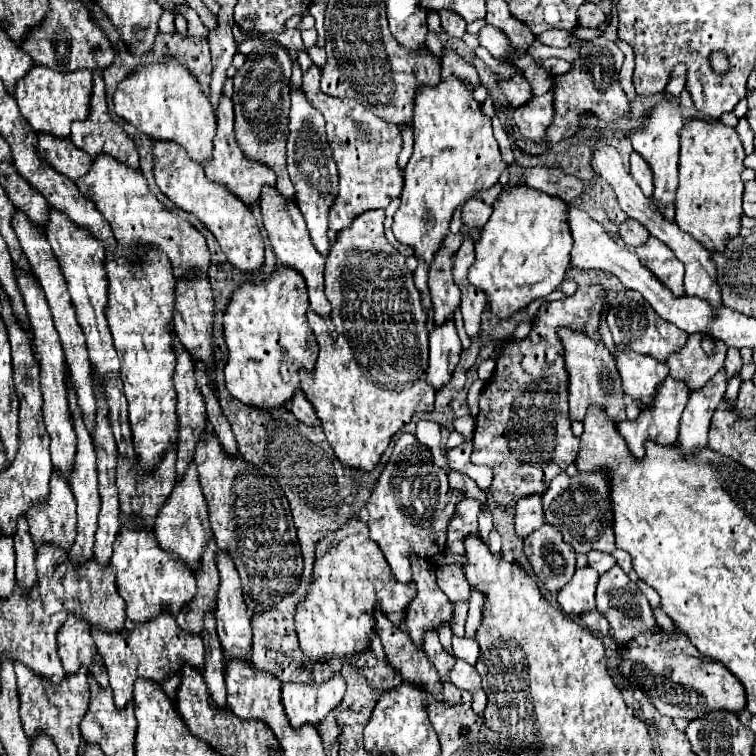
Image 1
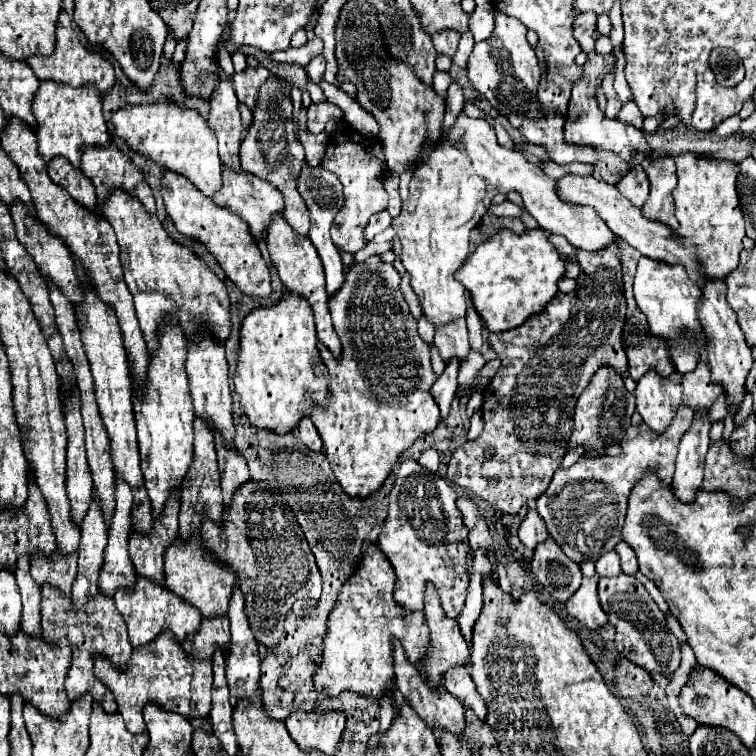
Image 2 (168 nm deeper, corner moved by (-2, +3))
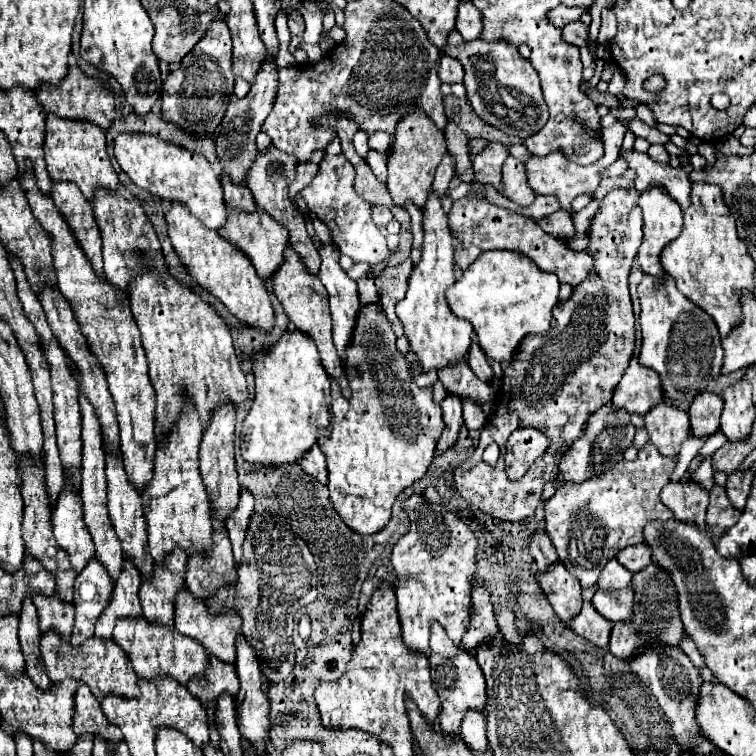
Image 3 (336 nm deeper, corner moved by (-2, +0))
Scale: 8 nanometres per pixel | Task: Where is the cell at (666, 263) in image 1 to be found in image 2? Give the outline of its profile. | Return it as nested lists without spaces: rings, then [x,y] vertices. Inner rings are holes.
[[[640,257],[634,277],[634,299],[638,309],[646,315],[650,335],[666,341],[670,361],[678,375],[696,369],[700,361],[700,347],[706,345],[706,333],[698,317],[700,293],[702,291],[692,285],[692,281],[688,281],[688,275],[680,265],[666,265],[662,261]]]

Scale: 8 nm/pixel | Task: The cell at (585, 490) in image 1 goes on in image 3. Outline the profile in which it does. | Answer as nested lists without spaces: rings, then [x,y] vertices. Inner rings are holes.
[[[642,448],[634,462],[620,462],[614,470],[604,472],[600,476],[592,476],[592,480],[584,480],[584,484],[562,484],[552,498],[544,502],[546,512],[546,532],[558,552],[558,558],[564,566],[576,576],[582,588],[590,588],[596,584],[598,576],[584,576],[584,568],[604,568],[608,560],[612,560],[622,548],[634,546],[642,542],[642,528],[650,520],[670,520],[672,512],[662,504],[660,490],[670,482],[670,476],[678,464],[678,456],[668,458],[660,456],[656,448]]]

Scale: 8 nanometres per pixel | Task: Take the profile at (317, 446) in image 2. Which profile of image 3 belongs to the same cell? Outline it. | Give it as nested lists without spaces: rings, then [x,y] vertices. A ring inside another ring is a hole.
[[[314,444],[308,450],[308,456],[304,456],[304,460],[300,460],[304,472],[312,474],[318,482],[326,484],[328,480],[328,470],[326,470],[326,460],[324,460],[324,452],[318,448],[318,444]]]

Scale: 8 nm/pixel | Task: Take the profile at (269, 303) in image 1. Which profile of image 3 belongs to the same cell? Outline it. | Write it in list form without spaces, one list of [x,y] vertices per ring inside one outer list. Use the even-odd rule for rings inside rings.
[[[298,328],[294,330],[284,330],[282,338],[276,340],[276,344],[272,344],[272,348],[260,350],[254,360],[252,360],[252,372],[254,372],[254,382],[256,382],[256,396],[252,400],[250,410],[244,416],[242,422],[242,458],[252,462],[252,464],[260,464],[260,466],[280,466],[284,462],[296,462],[306,450],[310,450],[310,446],[318,440],[318,430],[326,430],[330,426],[330,382],[328,382],[328,374],[324,372],[324,366],[320,364],[320,354],[316,344],[312,344],[310,336],[304,336],[304,332],[300,332]]]

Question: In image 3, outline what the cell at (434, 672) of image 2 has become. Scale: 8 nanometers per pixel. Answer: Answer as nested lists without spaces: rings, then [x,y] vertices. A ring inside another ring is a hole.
[[[432,624],[430,634],[432,636],[430,636],[430,658],[428,660],[430,660],[430,670],[432,670],[432,684],[442,702],[438,724],[440,724],[442,732],[456,734],[456,732],[460,732],[460,724],[462,724],[466,710],[470,710],[470,708],[484,710],[486,684],[484,684],[482,668],[478,666],[472,652],[464,650],[464,646],[456,646],[448,638],[448,634],[444,632],[444,628],[440,624]]]

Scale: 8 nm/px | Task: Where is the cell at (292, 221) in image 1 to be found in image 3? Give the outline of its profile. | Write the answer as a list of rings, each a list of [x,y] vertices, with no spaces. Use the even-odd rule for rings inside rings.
[[[292,246],[284,248],[284,264],[280,264],[280,268],[276,270],[276,276],[272,276],[272,290],[278,296],[278,300],[282,302],[290,322],[298,328],[304,330],[306,334],[310,334],[318,346],[320,358],[322,358],[322,366],[326,368],[326,372],[330,376],[334,376],[342,388],[342,394],[348,398],[350,396],[350,386],[348,386],[348,378],[342,366],[342,360],[336,352],[336,346],[332,342],[332,324],[330,324],[330,312],[328,312],[328,294],[324,292],[324,286],[320,284],[318,274],[310,274],[308,268],[304,268],[304,262],[300,260],[300,254],[296,254],[292,250]]]

